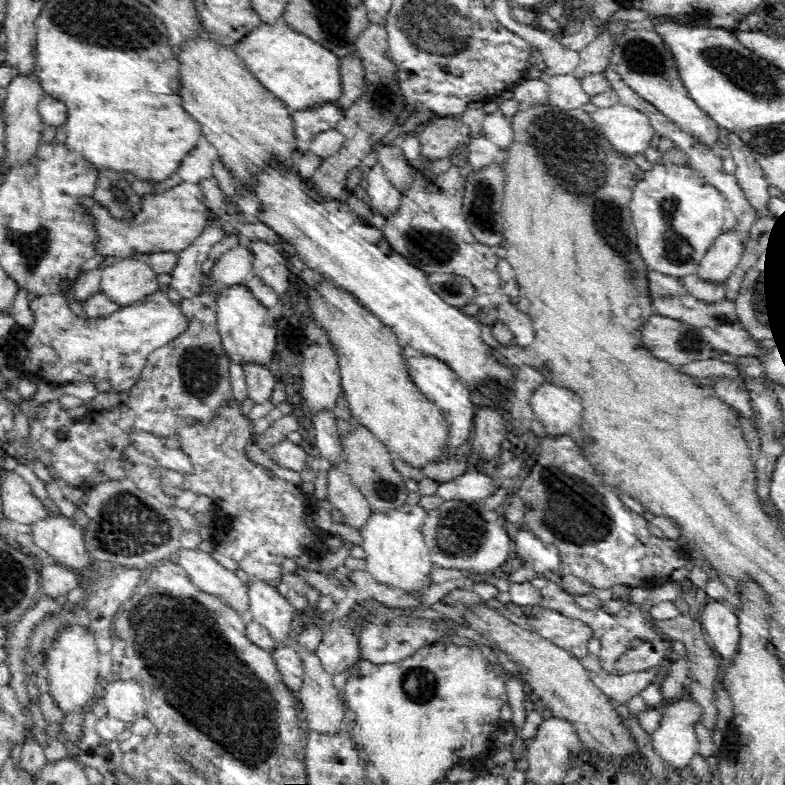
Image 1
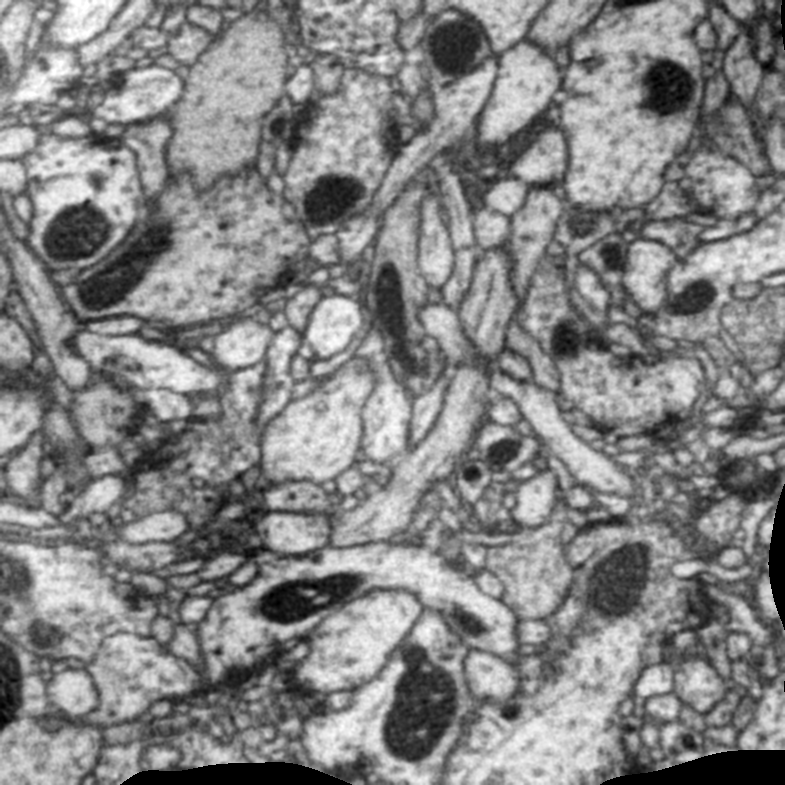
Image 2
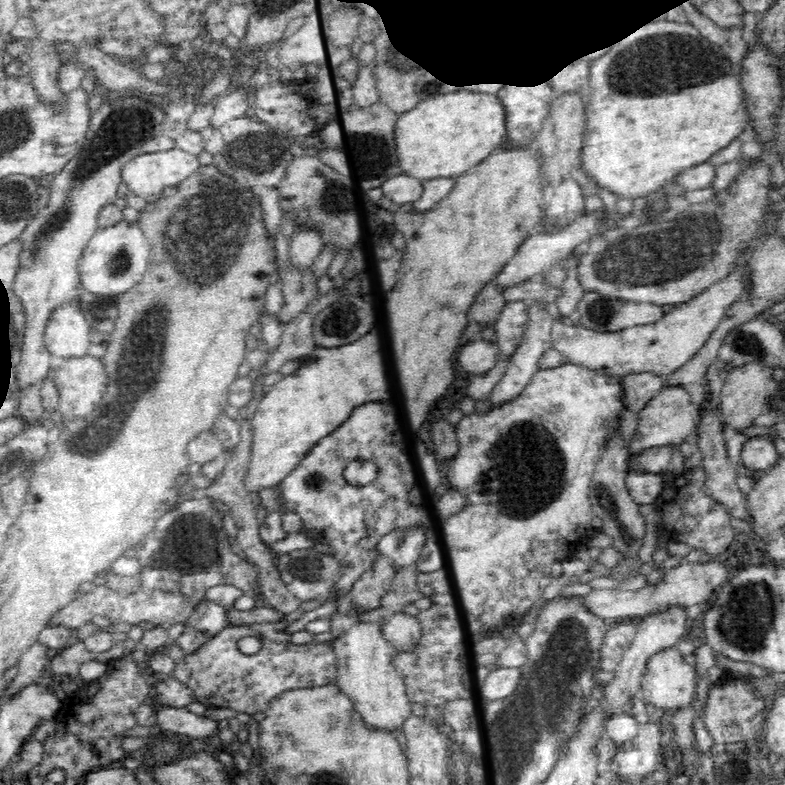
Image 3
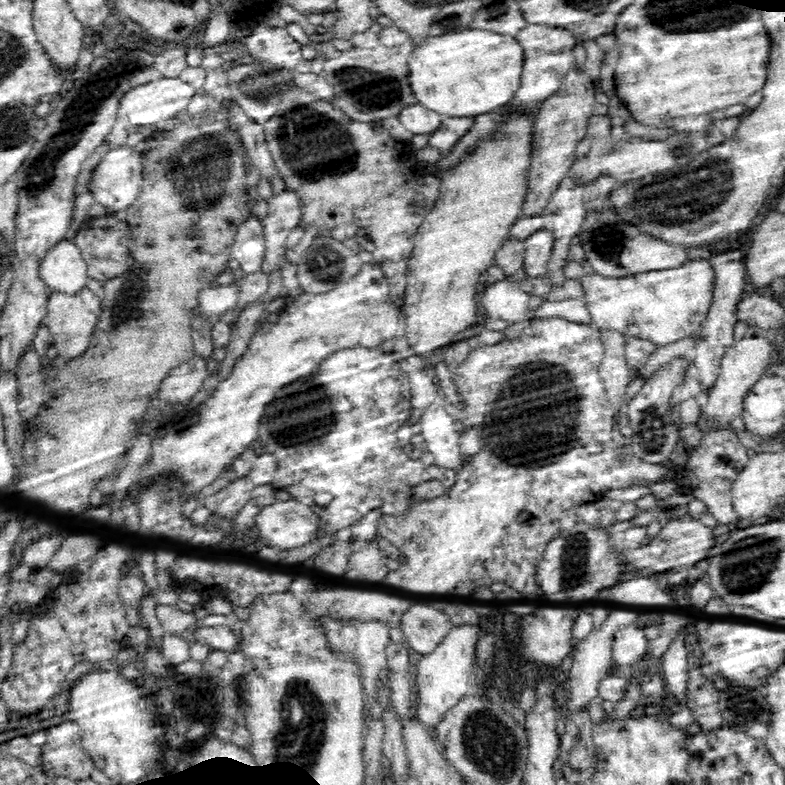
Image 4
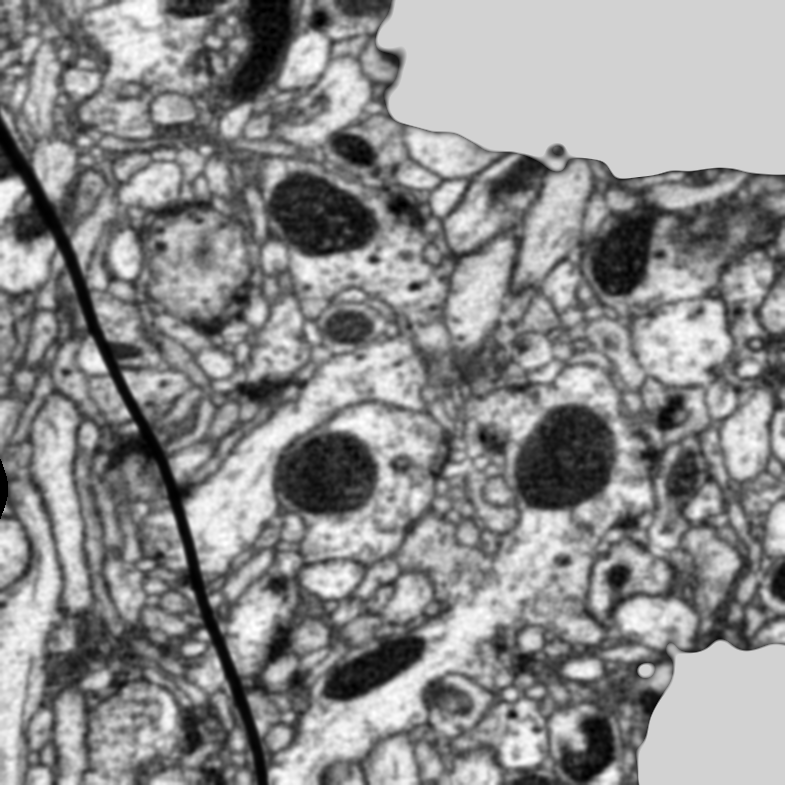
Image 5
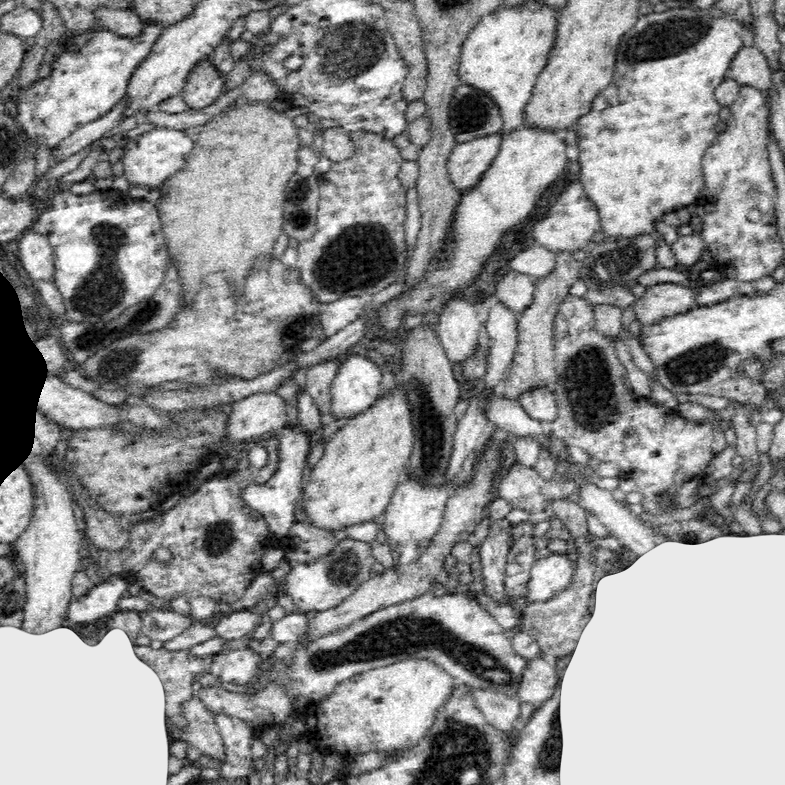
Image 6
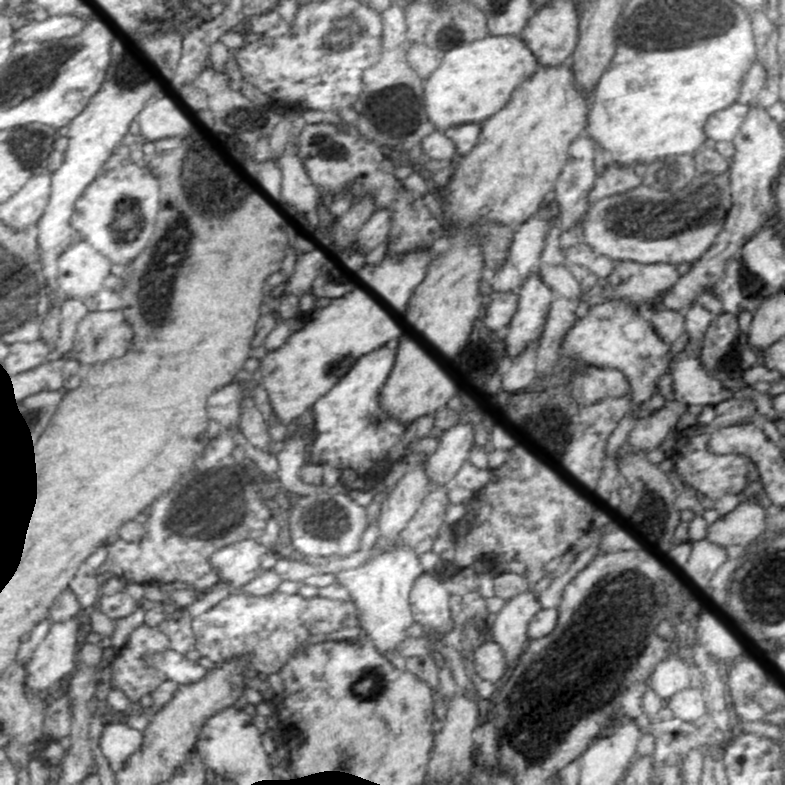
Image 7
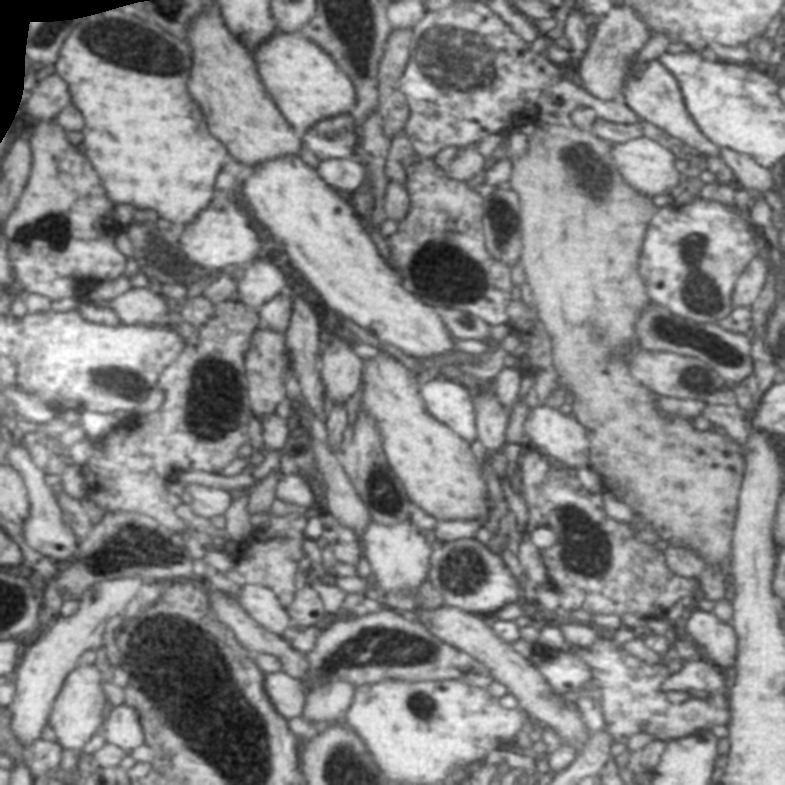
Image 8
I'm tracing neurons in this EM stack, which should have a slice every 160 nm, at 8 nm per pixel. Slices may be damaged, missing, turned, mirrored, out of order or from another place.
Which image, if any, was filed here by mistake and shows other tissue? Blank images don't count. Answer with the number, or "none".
none

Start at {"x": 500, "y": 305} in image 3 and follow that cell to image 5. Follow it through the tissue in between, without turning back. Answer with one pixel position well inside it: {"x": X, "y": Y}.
{"x": 540, "y": 317}

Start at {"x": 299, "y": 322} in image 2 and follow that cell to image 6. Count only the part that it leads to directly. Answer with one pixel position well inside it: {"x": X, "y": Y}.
{"x": 320, "y": 377}

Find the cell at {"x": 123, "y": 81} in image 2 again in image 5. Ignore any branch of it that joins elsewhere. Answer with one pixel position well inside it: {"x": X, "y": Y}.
{"x": 158, "y": 186}

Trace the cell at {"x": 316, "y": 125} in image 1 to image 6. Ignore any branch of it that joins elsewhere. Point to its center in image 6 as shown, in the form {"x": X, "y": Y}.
{"x": 473, "y": 114}

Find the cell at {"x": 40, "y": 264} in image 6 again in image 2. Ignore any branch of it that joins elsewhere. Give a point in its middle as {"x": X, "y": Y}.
{"x": 11, "y": 176}

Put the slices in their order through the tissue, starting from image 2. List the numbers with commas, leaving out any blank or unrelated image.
2, 6, 8, 1, 7, 3, 4, 5

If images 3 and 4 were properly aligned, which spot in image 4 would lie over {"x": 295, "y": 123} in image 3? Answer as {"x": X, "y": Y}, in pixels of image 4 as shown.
{"x": 300, "y": 54}

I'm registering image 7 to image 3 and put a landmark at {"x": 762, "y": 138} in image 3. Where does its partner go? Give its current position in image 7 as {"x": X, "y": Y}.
{"x": 777, "y": 86}

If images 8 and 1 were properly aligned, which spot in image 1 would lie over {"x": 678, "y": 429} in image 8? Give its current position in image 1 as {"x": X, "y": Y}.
{"x": 666, "y": 390}

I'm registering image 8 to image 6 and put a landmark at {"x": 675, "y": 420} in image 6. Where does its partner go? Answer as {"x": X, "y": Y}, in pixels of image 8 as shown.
{"x": 130, "y": 434}

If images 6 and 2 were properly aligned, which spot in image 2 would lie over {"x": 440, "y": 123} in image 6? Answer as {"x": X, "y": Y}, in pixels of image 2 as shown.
{"x": 425, "y": 66}

